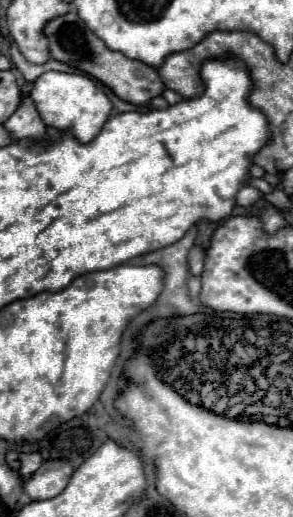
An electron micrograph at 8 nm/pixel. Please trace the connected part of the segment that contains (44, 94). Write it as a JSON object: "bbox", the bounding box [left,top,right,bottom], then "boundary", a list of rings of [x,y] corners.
{"bbox":[31,72,111,142],"boundary":[[[45,72],[33,82],[31,100],[41,114],[45,126],[57,128],[61,132],[69,130],[77,142],[91,142],[101,126],[111,116],[111,100],[107,94],[89,78],[81,74],[61,74],[61,72]]]}

